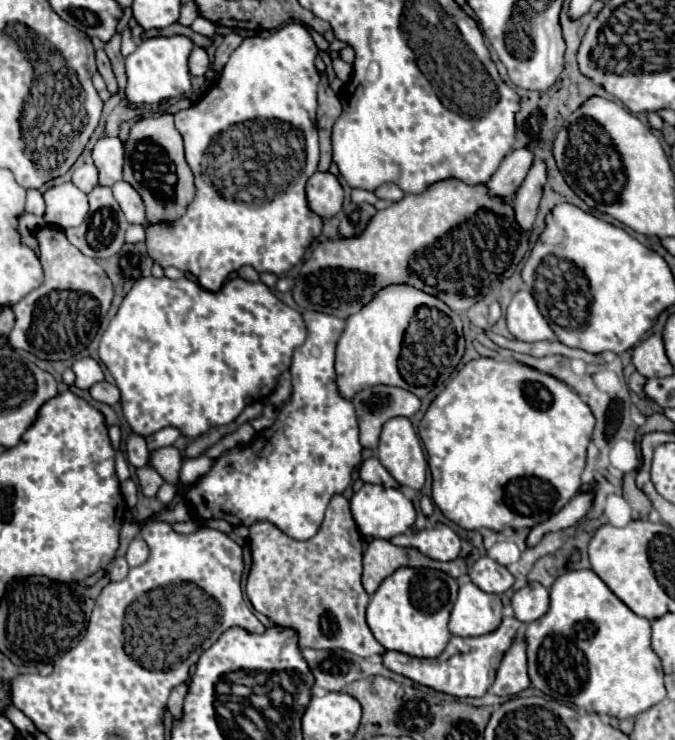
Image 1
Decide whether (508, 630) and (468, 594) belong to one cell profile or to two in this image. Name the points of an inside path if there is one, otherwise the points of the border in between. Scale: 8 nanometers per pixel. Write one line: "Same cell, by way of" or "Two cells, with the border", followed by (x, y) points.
Two cells, with the border (452, 636), (480, 637), (481, 635), (492, 633), (495, 629), (499, 628), (504, 615)

